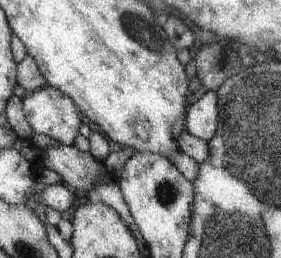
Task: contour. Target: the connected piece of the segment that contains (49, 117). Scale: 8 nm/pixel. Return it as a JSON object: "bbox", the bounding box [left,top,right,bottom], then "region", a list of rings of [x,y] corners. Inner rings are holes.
{"bbox":[23,85,81,145],"region":[[[49,85],[23,97],[27,122],[33,131],[47,134],[63,145],[73,145],[79,135],[81,112],[75,101]]]}

